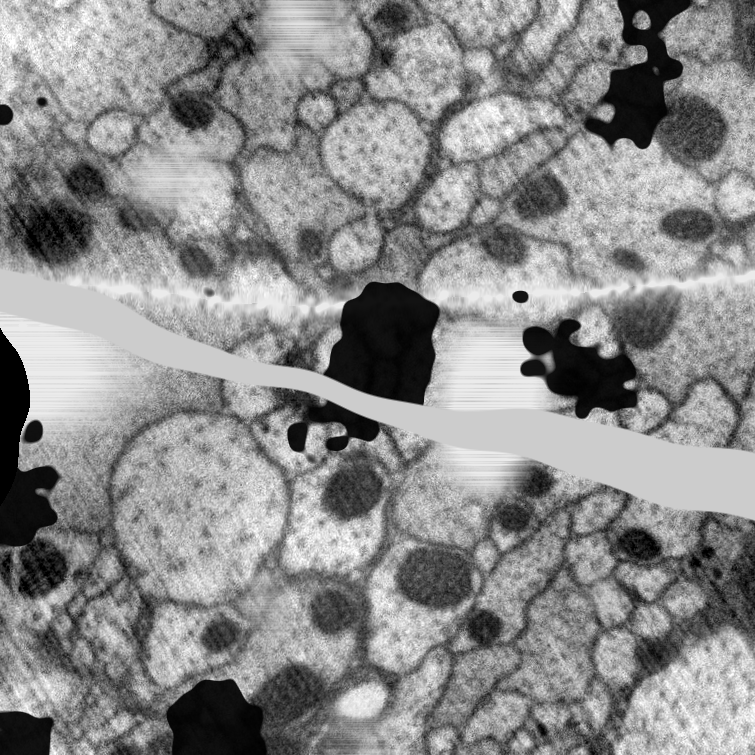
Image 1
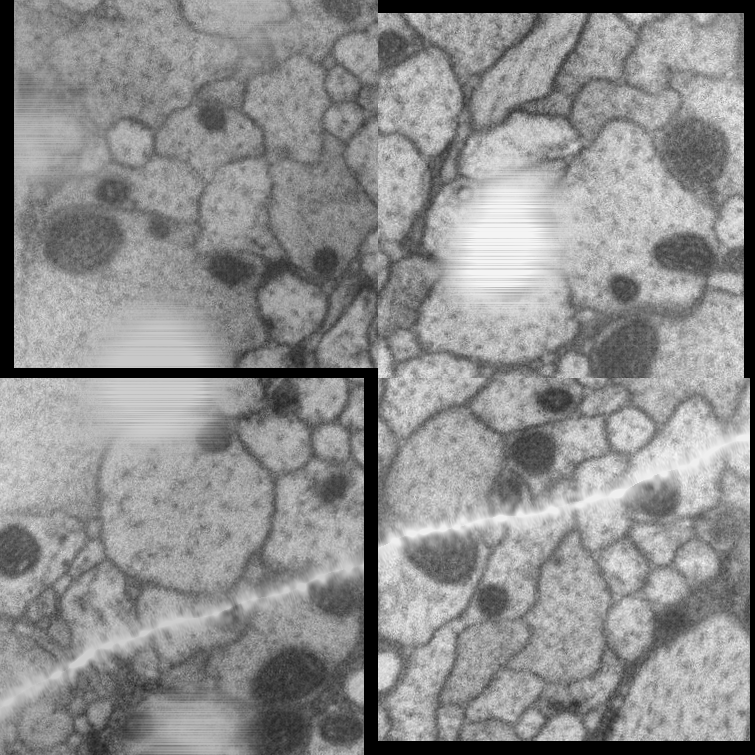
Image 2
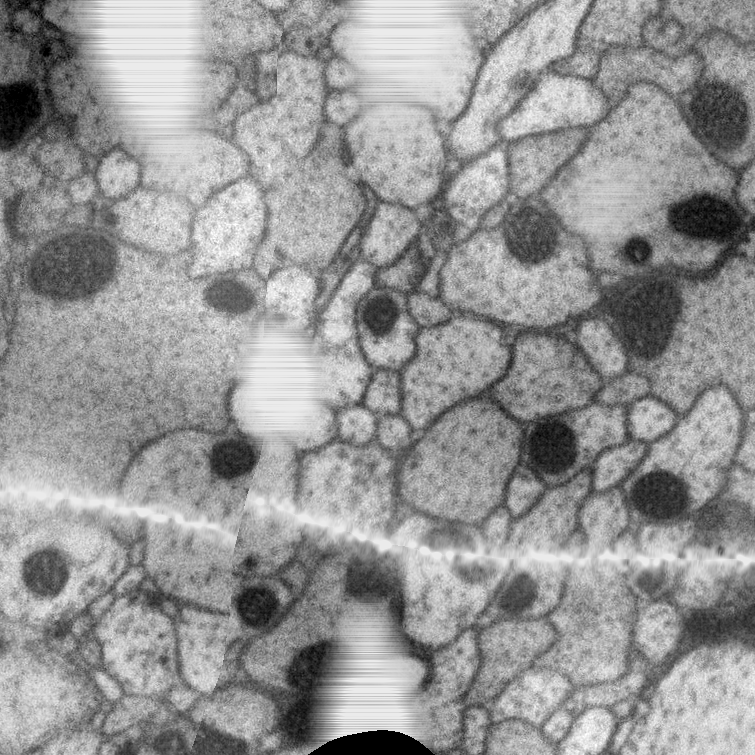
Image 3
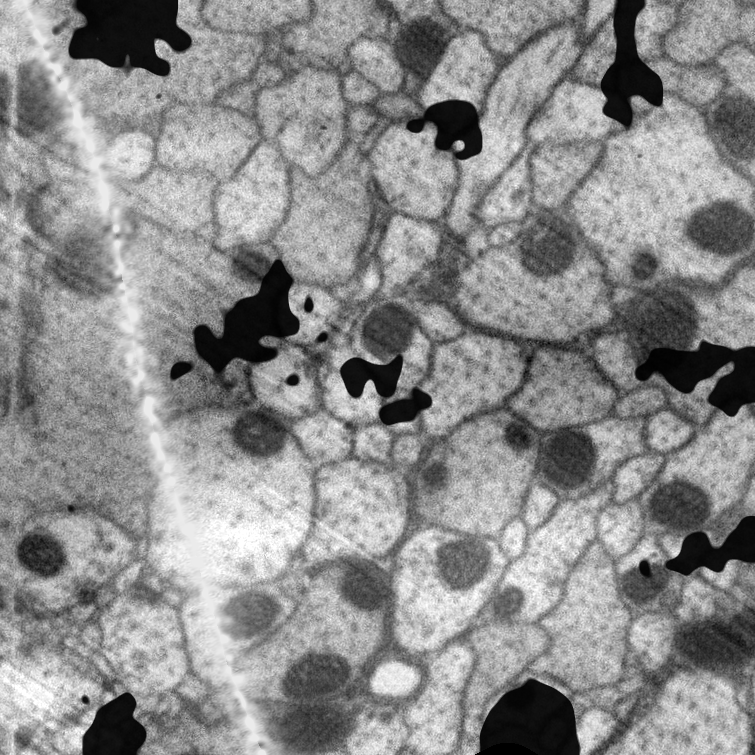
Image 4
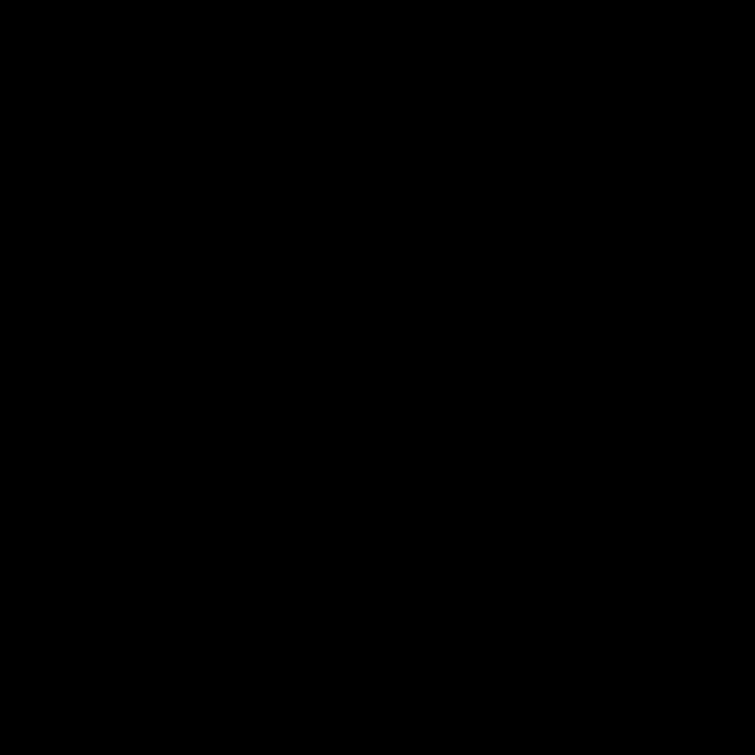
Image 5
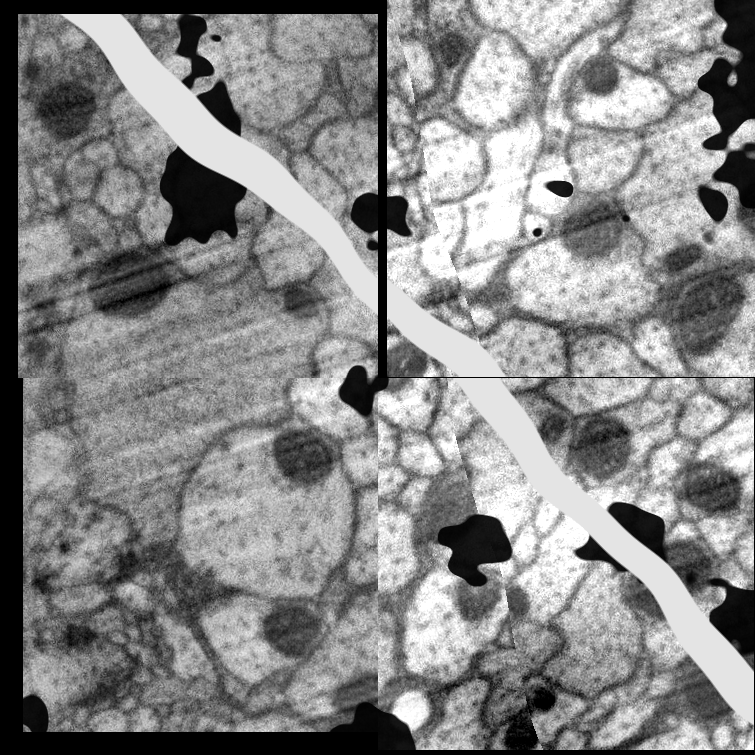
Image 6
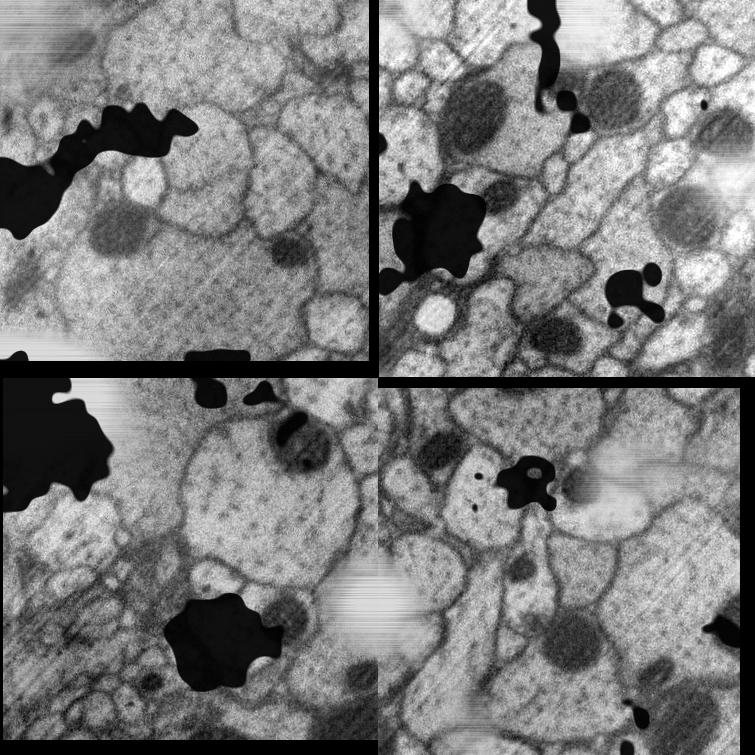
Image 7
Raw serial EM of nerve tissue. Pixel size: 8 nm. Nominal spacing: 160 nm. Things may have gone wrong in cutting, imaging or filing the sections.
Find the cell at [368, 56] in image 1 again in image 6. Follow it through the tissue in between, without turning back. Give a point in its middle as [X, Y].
[415, 61]

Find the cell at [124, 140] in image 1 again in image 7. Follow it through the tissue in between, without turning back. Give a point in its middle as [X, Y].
[146, 181]

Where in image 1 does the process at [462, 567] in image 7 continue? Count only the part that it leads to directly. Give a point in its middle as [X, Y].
[379, 151]

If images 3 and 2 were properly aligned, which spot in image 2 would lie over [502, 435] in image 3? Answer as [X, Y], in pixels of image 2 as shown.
[498, 445]

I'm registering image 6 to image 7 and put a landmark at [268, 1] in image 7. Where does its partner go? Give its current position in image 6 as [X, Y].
[316, 26]

